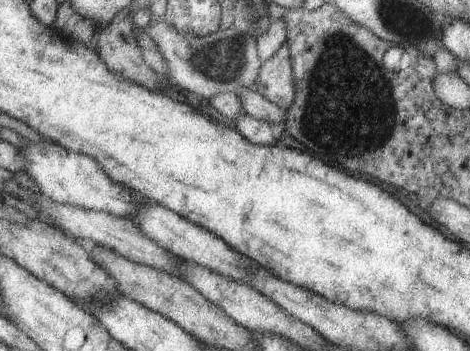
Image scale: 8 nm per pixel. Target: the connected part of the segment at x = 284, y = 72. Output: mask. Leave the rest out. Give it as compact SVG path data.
M287 41L267 61L261 63L255 89L283 111L287 111L295 101L295 83Z

